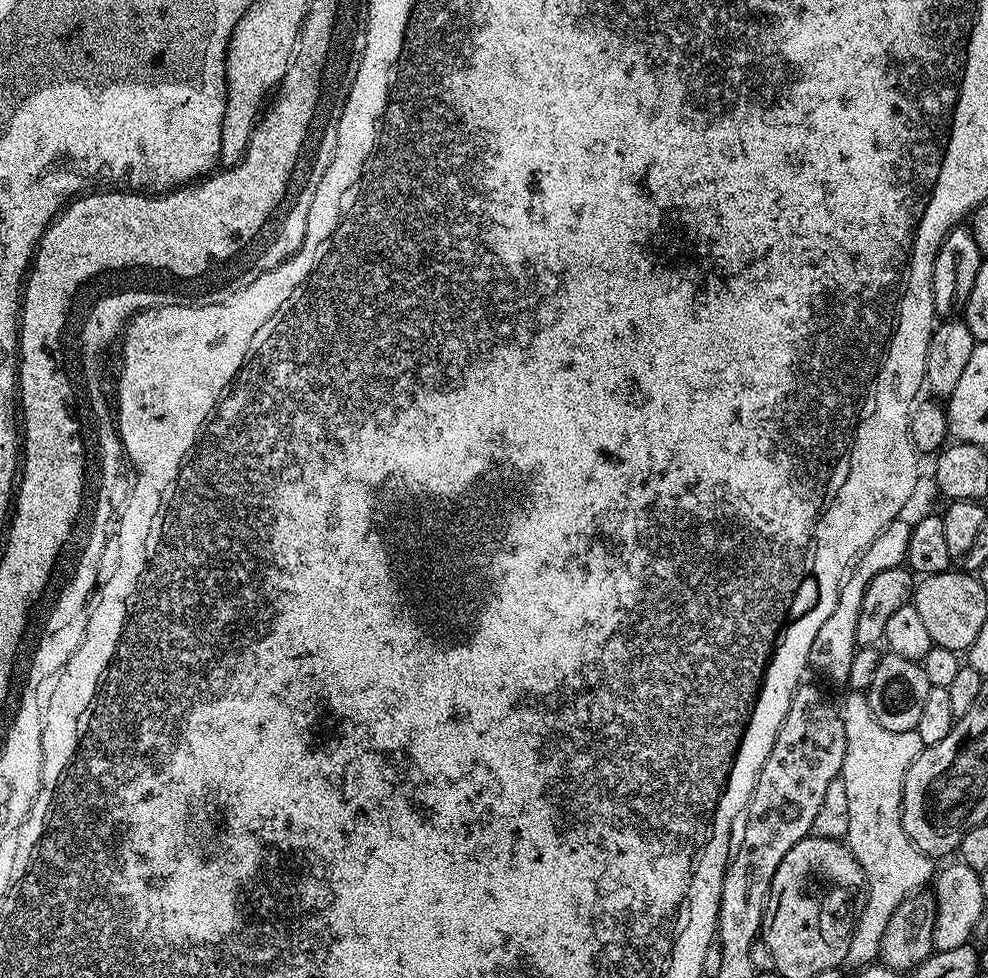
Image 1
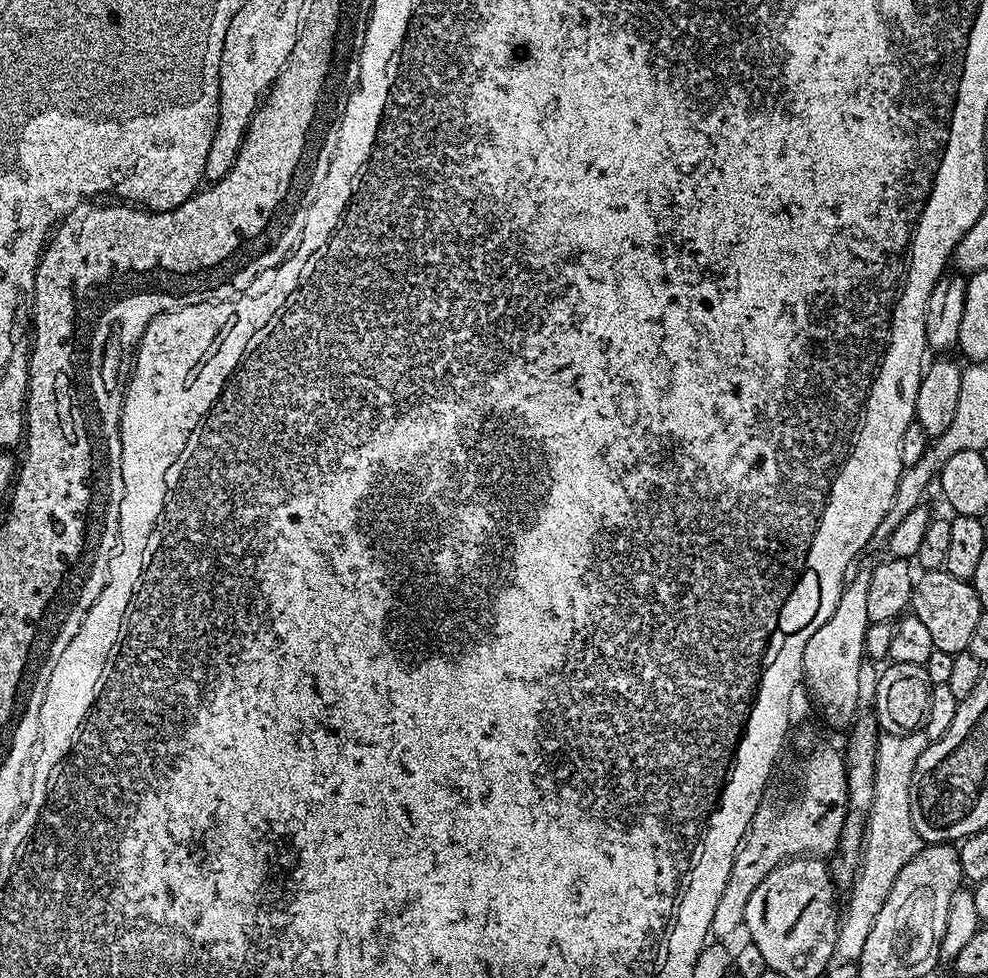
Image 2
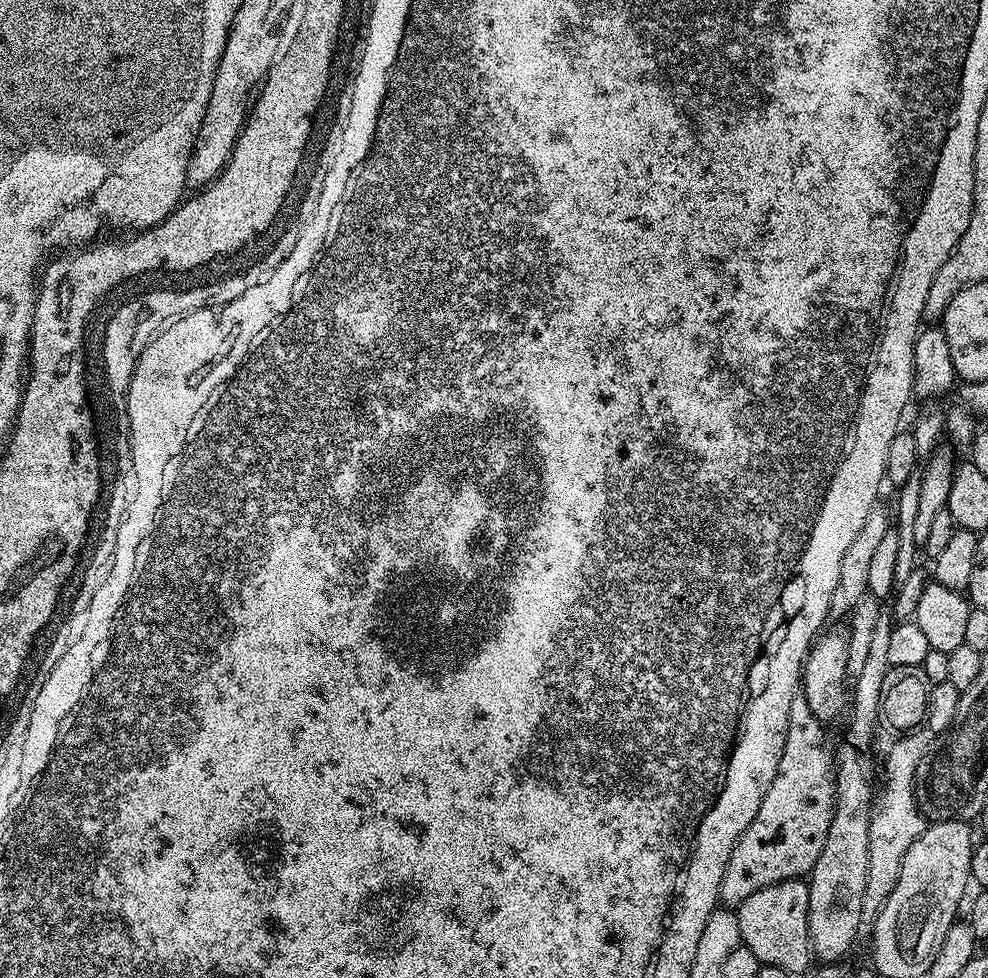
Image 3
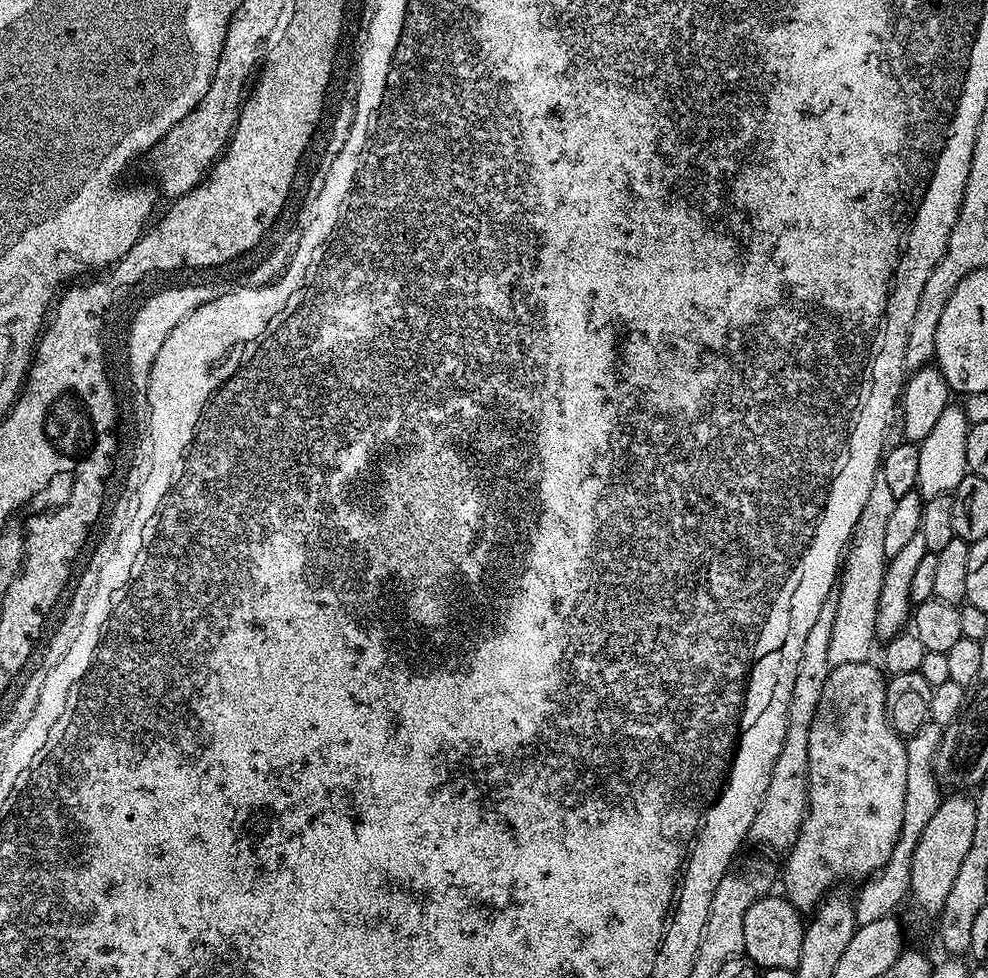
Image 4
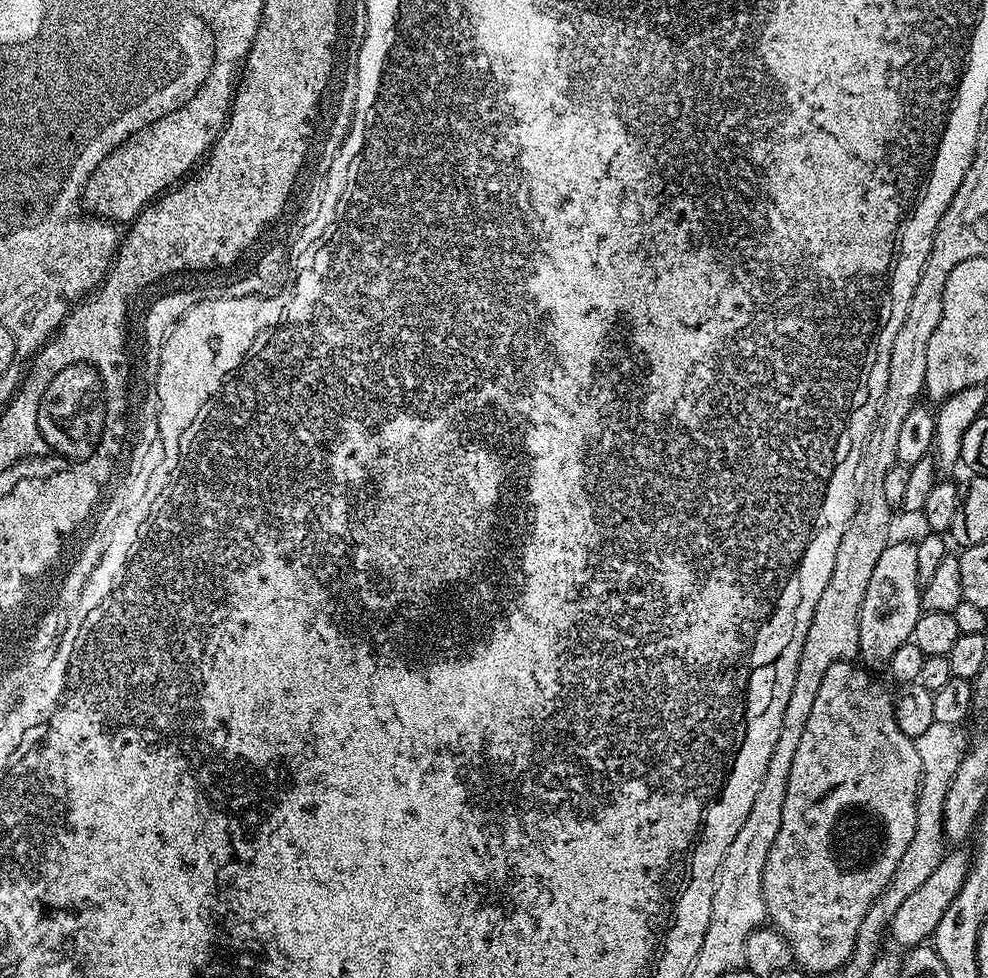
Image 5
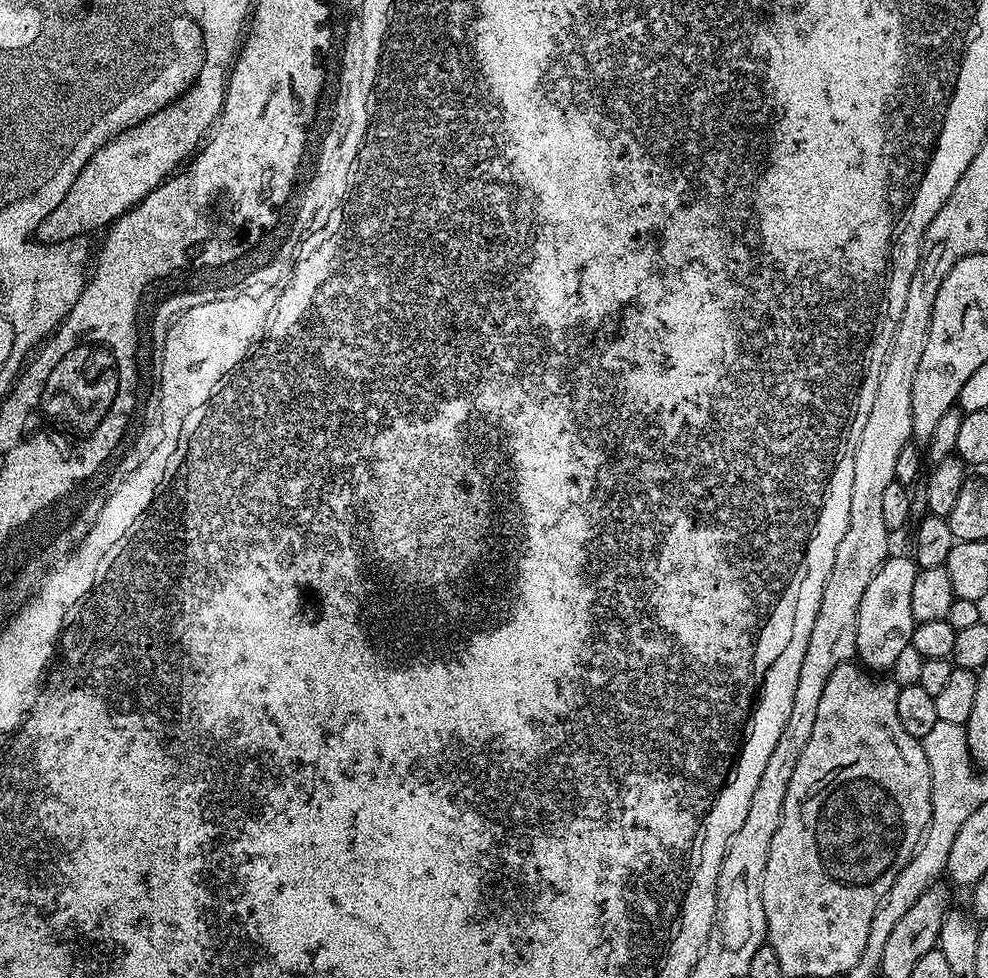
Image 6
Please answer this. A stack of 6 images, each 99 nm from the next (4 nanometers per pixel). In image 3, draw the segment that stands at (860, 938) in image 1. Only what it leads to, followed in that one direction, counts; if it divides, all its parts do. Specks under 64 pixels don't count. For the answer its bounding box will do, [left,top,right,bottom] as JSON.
[864,726,934,914]

